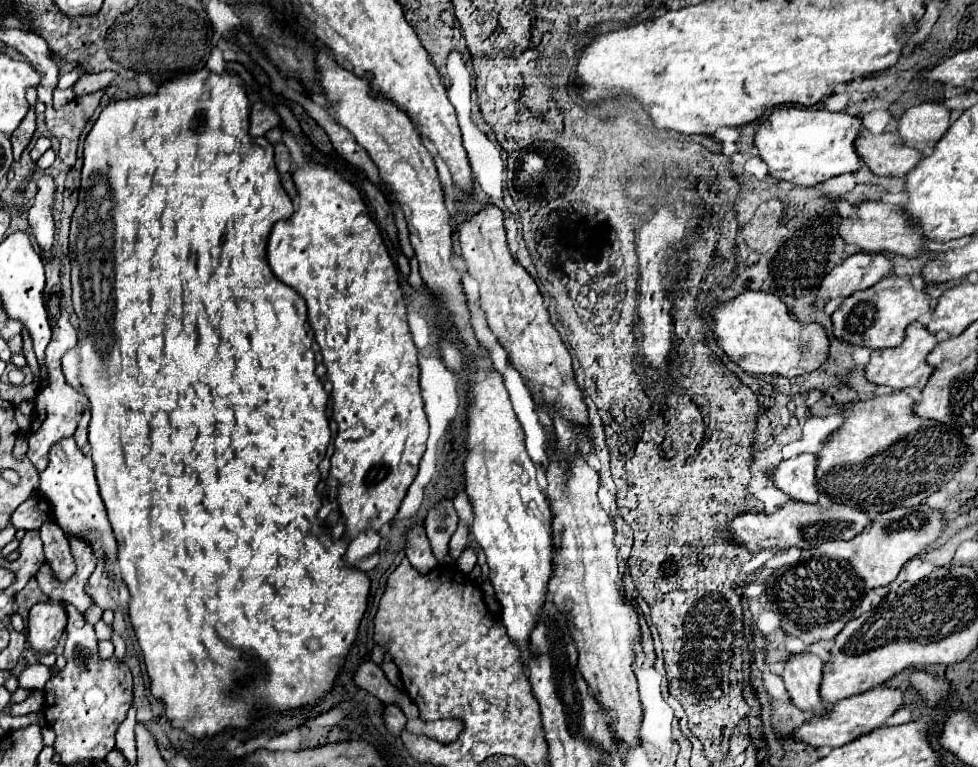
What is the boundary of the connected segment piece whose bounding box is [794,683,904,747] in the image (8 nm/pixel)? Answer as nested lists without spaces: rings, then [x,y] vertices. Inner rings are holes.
[[[880,685],[880,687],[874,687],[866,693],[860,693],[860,695],[852,695],[848,699],[842,699],[838,701],[830,715],[826,717],[814,717],[810,721],[806,721],[800,729],[794,731],[794,737],[796,739],[802,739],[814,747],[824,747],[824,745],[830,745],[830,747],[840,747],[840,745],[846,745],[862,735],[868,735],[870,731],[886,725],[886,721],[894,715],[894,711],[898,711],[904,703],[904,693],[902,689],[898,687],[892,687],[892,685]]]

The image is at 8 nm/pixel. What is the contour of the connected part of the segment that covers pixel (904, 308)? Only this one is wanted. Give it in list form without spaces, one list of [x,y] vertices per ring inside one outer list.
[[[888,275],[870,289],[854,293],[844,299],[838,311],[832,313],[834,335],[852,345],[866,345],[870,349],[896,347],[906,337],[906,327],[916,319],[926,319],[932,313],[934,305],[926,289],[914,289],[912,281],[898,275]]]

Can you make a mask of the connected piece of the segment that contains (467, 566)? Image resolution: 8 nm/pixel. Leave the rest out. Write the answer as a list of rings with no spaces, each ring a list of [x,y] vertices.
[[[466,547],[464,555],[458,559],[456,567],[458,567],[462,573],[466,573],[466,575],[468,575],[468,573],[474,569],[474,565],[476,565],[476,553],[474,553],[474,549],[472,549],[472,547]]]

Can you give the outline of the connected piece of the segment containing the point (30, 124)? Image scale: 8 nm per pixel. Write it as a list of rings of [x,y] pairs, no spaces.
[[[30,109],[28,111],[28,115],[22,119],[22,123],[20,123],[20,127],[12,133],[12,137],[10,137],[10,141],[12,141],[12,147],[14,147],[14,159],[18,161],[20,159],[20,153],[26,149],[26,145],[28,145],[28,141],[32,139],[32,135],[34,135],[34,111]]]

